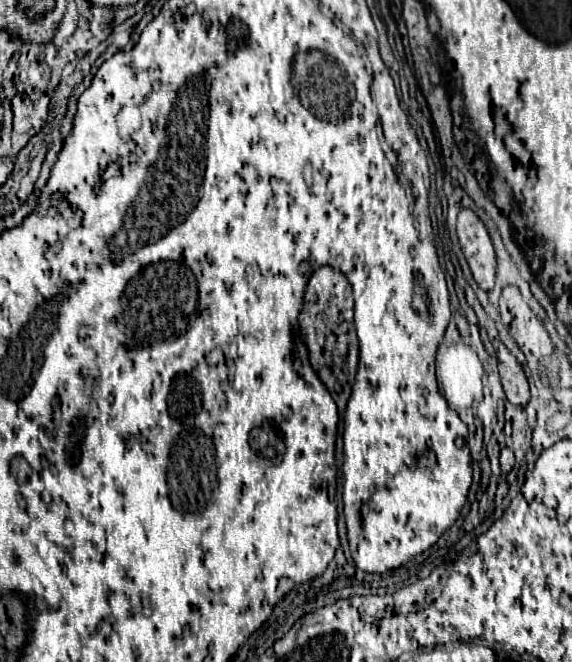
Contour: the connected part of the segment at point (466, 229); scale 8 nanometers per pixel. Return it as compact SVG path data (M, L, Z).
M464 208L458 214L456 232L458 232L460 248L474 274L474 280L478 282L480 288L490 290L494 286L496 256L494 256L494 246L486 226L482 224L482 220L476 216L474 210Z

